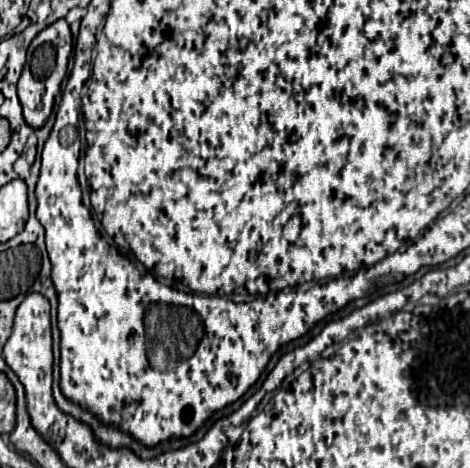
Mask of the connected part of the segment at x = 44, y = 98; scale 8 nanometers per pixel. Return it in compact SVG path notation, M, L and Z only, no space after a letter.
M57 20L51 26L47 26L45 30L41 30L33 38L33 42L27 50L27 64L23 68L19 82L17 82L17 94L19 94L19 102L23 106L25 122L31 128L43 128L43 124L47 122L47 118L51 114L55 96L59 94L61 82L65 78L65 72L67 72L67 60L69 60L69 54L73 48L71 44L73 42L71 42L69 24L65 20Z

